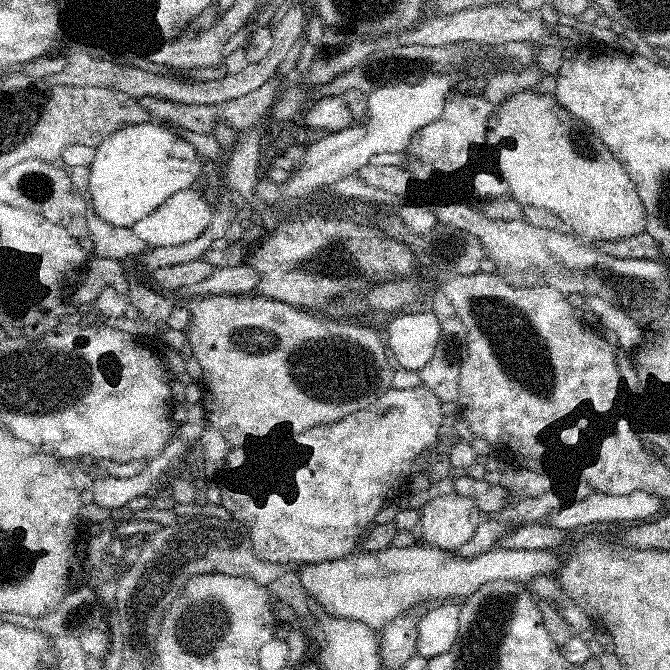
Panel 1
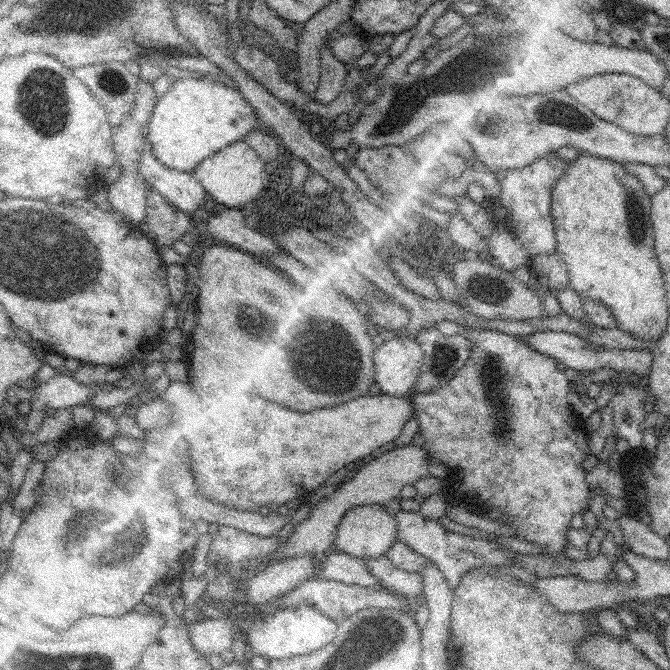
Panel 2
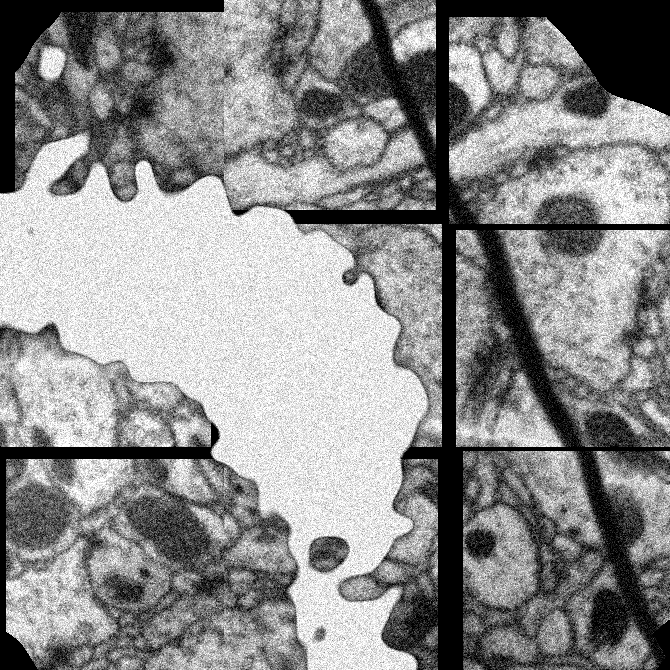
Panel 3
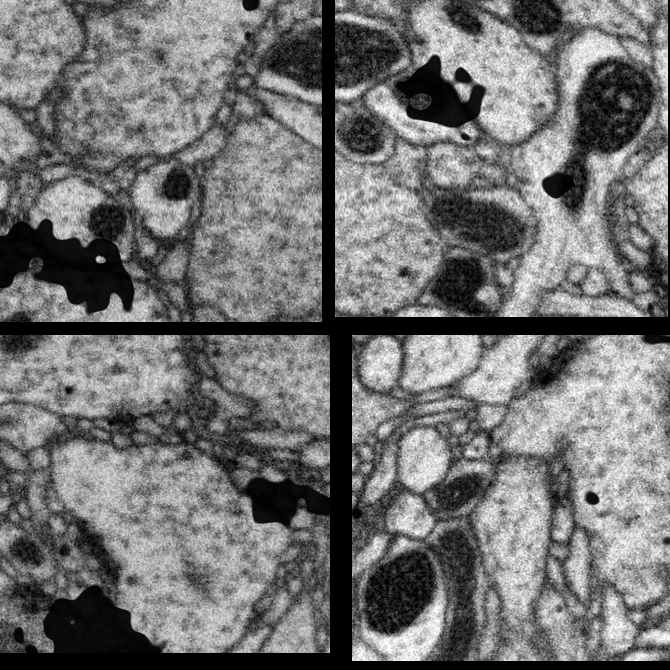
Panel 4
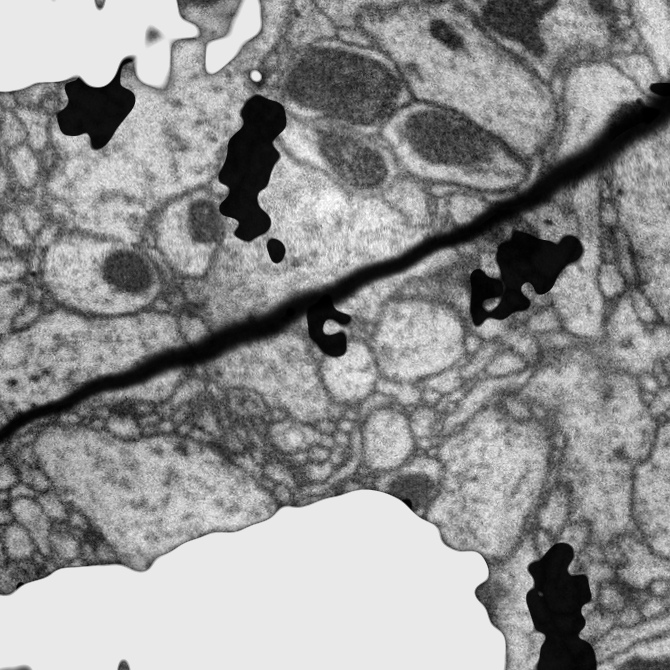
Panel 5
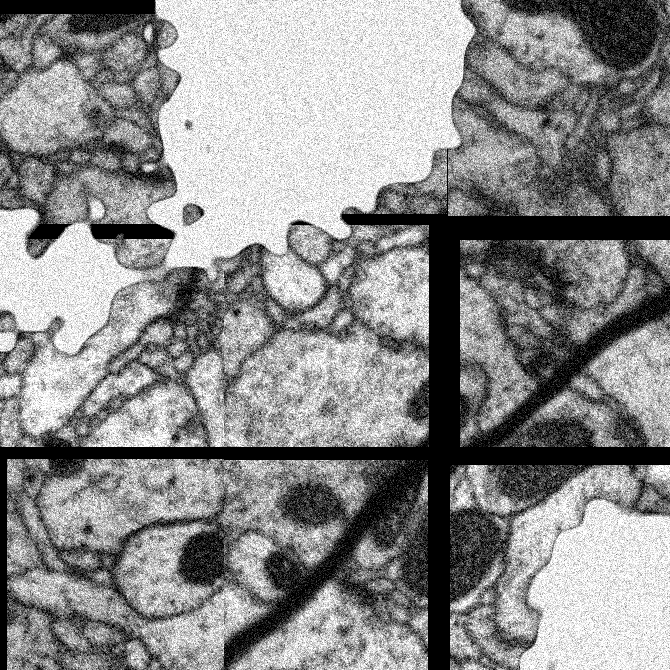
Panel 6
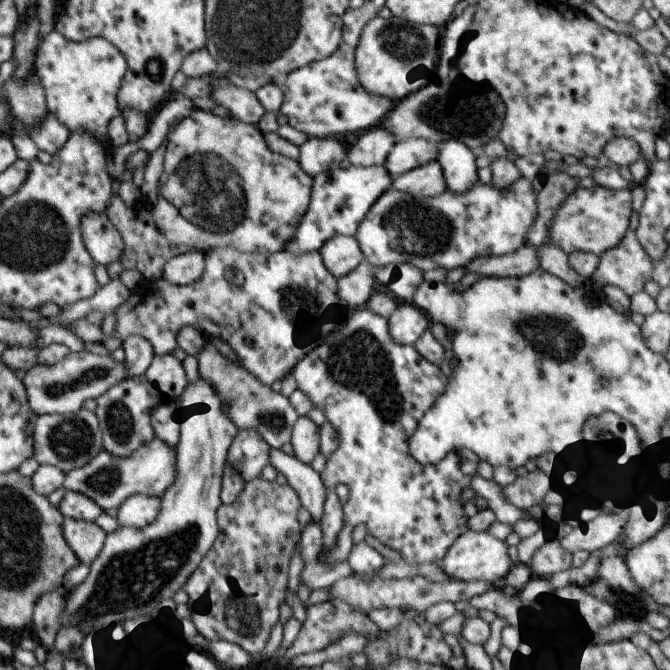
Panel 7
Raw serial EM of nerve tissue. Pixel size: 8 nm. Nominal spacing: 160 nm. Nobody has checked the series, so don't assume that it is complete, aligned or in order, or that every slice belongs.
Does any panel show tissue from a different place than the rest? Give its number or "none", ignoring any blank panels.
7

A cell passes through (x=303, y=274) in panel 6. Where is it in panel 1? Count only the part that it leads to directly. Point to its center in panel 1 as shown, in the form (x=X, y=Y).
(x=414, y=339)

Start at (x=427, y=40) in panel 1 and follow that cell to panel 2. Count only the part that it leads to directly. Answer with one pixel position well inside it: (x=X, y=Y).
(x=619, y=99)

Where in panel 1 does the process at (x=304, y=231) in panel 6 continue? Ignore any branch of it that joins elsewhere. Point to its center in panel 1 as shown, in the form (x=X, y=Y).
(x=449, y=521)

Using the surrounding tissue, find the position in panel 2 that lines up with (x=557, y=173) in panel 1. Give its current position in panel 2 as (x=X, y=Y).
(x=610, y=271)

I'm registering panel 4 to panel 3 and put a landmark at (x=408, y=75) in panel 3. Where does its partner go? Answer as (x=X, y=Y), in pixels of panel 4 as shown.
(x=417, y=596)

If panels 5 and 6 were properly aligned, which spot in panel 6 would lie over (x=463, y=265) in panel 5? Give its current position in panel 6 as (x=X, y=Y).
(x=505, y=340)

